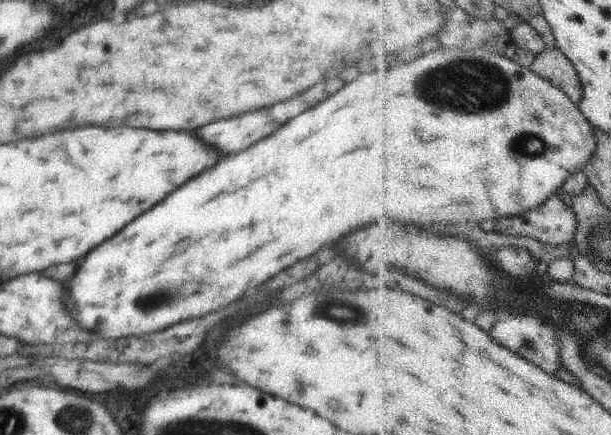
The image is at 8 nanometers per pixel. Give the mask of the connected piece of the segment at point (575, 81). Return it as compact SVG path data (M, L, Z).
M559 47L545 49L536 56L530 68L565 90L573 102L580 105L584 101L584 82L572 58L564 50Z

